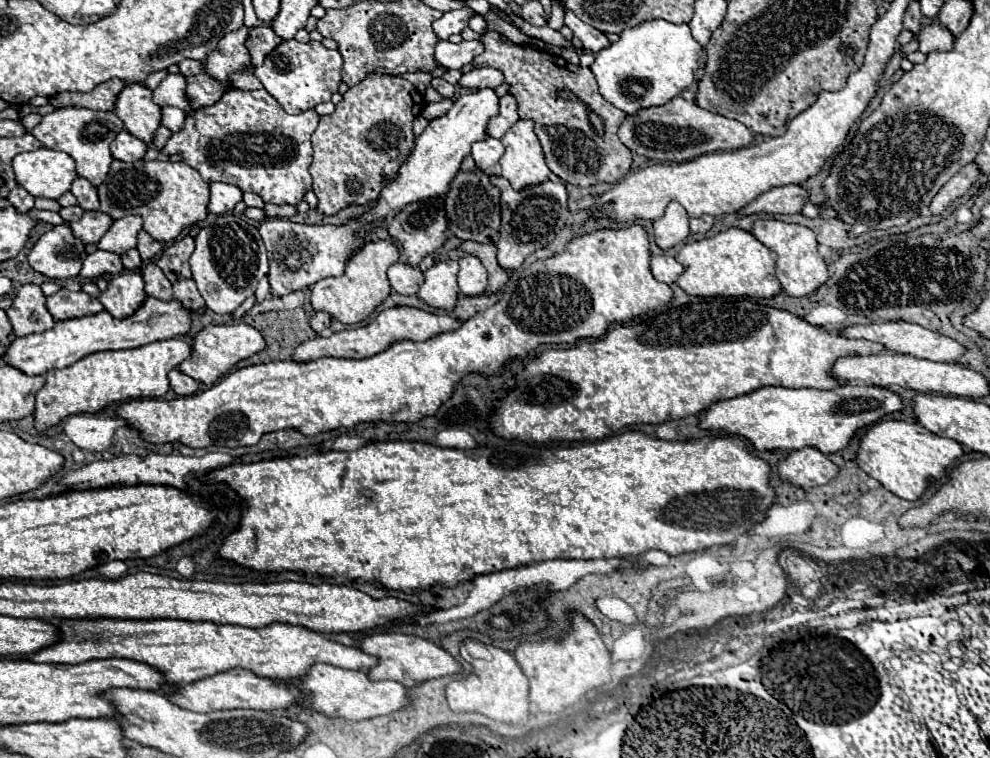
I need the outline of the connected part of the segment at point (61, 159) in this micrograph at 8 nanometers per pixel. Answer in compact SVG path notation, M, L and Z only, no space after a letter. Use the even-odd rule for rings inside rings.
M47 147L19 153L11 165L17 183L25 187L33 197L59 199L71 189L71 183L77 177L73 157Z

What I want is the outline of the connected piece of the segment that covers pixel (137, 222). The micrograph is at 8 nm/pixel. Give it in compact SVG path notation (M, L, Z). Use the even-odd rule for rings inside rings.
M127 215L113 221L111 229L99 241L99 249L115 251L123 255L127 249L137 247L137 233L141 231L141 227L143 227L143 219L139 215Z

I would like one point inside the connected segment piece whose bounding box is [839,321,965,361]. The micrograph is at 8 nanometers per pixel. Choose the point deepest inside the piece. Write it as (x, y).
(904, 338)

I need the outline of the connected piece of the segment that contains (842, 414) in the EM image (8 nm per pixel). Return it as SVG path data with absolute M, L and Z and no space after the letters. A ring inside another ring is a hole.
M843 383L829 391L761 387L753 393L713 403L699 415L699 427L739 435L751 441L757 451L797 451L815 447L821 453L831 455L847 447L857 429L899 409L903 409L901 399L891 389L875 385Z

